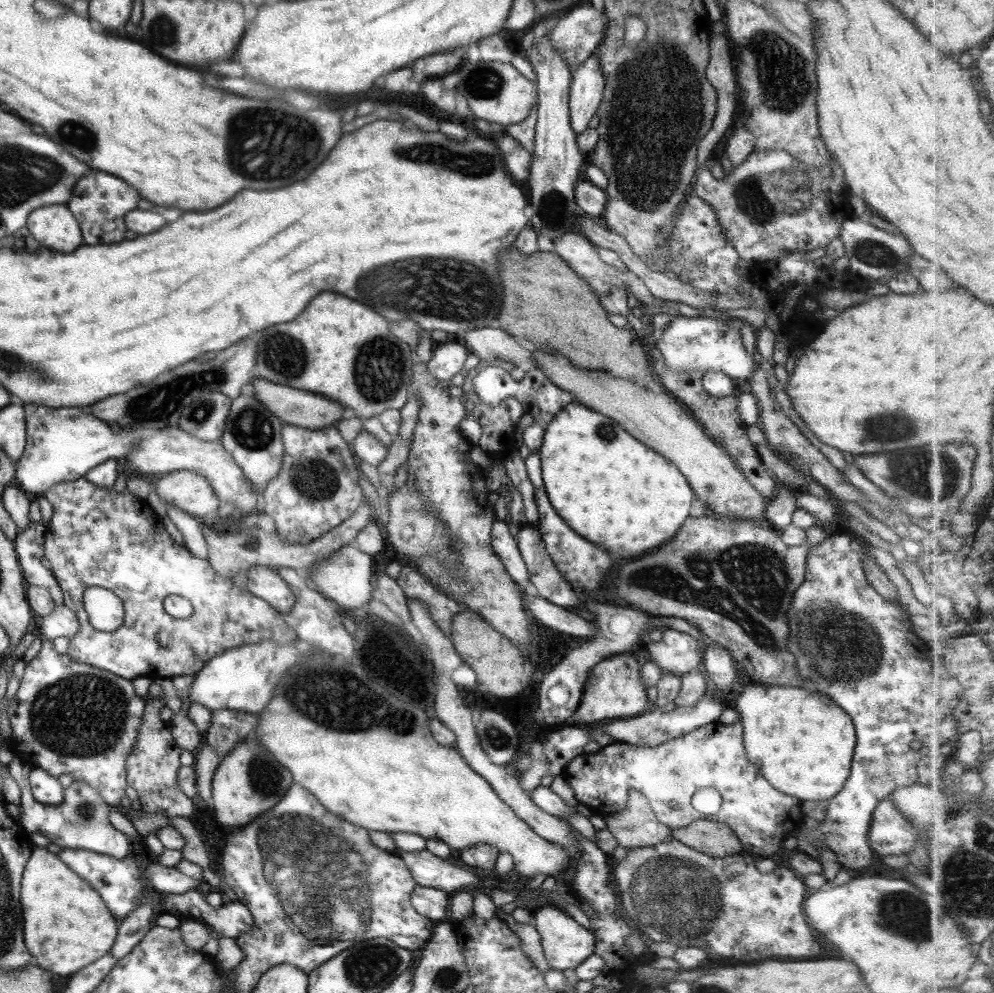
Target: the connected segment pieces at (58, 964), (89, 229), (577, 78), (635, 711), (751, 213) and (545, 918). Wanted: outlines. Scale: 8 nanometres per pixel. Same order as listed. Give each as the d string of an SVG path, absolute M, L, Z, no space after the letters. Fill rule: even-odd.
M33 847L32 856L29 857L29 866L25 866L25 878L21 878L21 902L25 902L25 946L33 950L33 958L37 966L49 970L53 974L73 974L79 968L95 962L103 954L109 952L109 946L115 940L115 918L103 906L97 892L89 888L77 874L61 864L55 854L49 854L43 848Z
M88 170L73 187L71 198L65 204L66 208L73 214L73 218L79 224L83 244L113 244L121 242L126 231L123 226L123 216L137 206L139 198L132 186L123 182L120 178L111 176L101 171ZM103 222L115 222L113 232L101 232Z
M587 57L571 73L568 93L568 112L571 130L579 136L597 112L604 92L604 79L599 57Z
M630 653L604 658L588 670L586 681L573 719L579 724L595 724L601 720L628 719L643 713L647 706L646 687L640 679L640 666Z
M755 150L739 166L735 166L730 174L725 174L722 180L713 178L705 168L698 171L691 194L713 208L713 214L717 216L724 230L726 241L737 251L739 258L750 263L759 263L774 260L782 252L809 251L827 246L838 235L841 222L853 216L851 208L843 200L846 191L844 181L842 168L832 158L819 172L817 166L794 160L780 150Z
M552 905L533 910L533 922L540 936L540 945L547 964L556 971L574 969L594 953L595 938L587 929L573 921L564 911Z

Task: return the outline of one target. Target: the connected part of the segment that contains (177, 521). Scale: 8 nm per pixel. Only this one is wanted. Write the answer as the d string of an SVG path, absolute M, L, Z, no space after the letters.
M164 502L166 505L167 519L177 527L183 539L183 546L196 558L207 558L207 543L205 542L202 528L192 516L185 514L180 508L175 508L172 504Z

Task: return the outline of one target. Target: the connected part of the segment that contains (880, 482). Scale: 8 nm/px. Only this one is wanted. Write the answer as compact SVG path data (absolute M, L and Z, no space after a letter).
M968 442L914 446L895 452L852 455L852 464L889 498L900 503L910 521L929 534L947 534L951 520L971 488L977 450Z

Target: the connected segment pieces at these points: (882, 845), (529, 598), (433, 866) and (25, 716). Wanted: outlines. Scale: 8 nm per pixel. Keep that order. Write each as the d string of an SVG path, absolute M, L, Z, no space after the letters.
M889 798L878 802L873 809L868 831L868 847L881 857L905 855L917 839L910 822L900 815Z
M531 586L525 589L522 602L527 608L526 612L531 621L538 625L569 634L569 636L578 636L584 640L596 635L595 624L583 620L568 609L547 602L544 598L537 596Z
M395 849L392 852L400 858L411 871L413 880L419 886L425 886L453 894L458 889L476 884L477 875L472 869L466 870L451 865L446 860L433 856L425 849L419 852L403 852Z
M50 640L41 641L35 657L20 664L18 671L22 672L22 676L19 689L5 706L11 729L6 741L9 750L27 765L39 767L51 776L71 774L73 781L86 782L108 805L119 808L119 799L125 796L125 759L135 742L145 702L135 695L132 679L72 661L67 654L58 654Z

